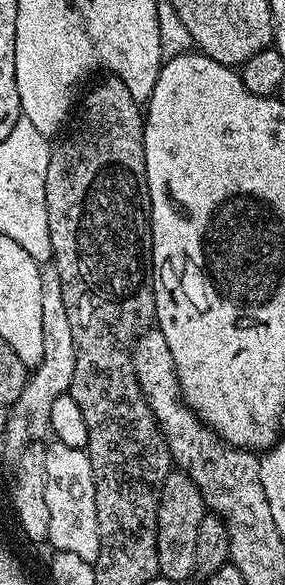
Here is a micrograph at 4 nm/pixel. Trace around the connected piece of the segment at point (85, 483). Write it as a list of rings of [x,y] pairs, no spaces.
[[[57,440],[46,445],[46,494],[49,544],[54,544],[57,551],[72,551],[72,555],[94,562],[100,555],[100,531],[96,523],[94,472],[85,448],[68,447]]]

